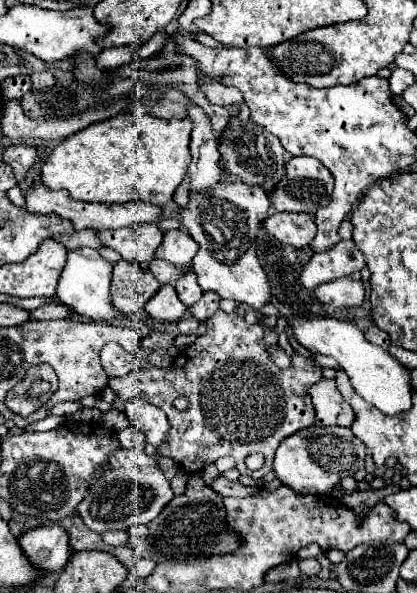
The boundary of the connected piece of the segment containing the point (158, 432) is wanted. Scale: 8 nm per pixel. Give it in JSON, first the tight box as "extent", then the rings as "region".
{"extent":[126,398,168,446],"region":[[[132,398],[126,402],[126,416],[130,420],[132,426],[136,426],[140,432],[144,432],[148,444],[154,444],[154,446],[162,446],[168,442],[168,420],[166,420],[166,414],[142,400],[142,398]]]}

